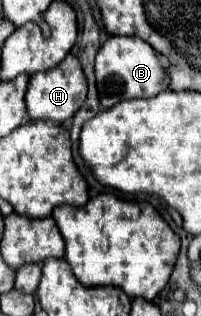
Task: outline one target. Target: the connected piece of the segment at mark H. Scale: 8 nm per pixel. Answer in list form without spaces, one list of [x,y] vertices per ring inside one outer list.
[[[69,54],[59,66],[31,76],[29,90],[25,94],[25,102],[27,102],[27,112],[29,112],[31,120],[65,122],[81,108],[81,104],[85,102],[85,96],[87,96],[87,78],[83,74],[81,62],[75,54]]]

